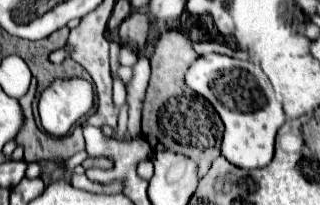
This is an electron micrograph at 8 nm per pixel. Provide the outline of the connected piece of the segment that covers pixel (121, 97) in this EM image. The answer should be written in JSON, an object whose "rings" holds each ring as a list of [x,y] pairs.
{"rings":[[[115,79],[115,83],[113,83],[113,105],[115,105],[115,109],[119,111],[126,102],[126,91],[125,85],[123,85],[123,81],[121,79]]]}

